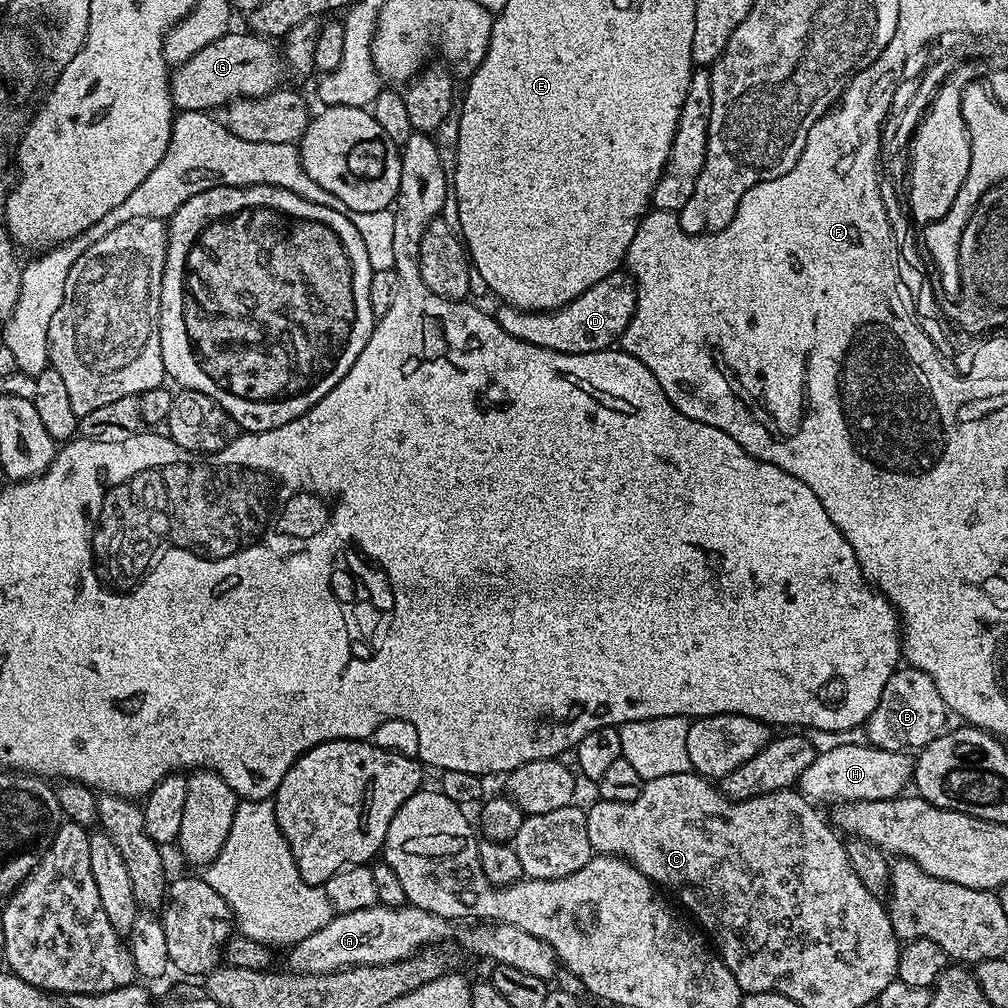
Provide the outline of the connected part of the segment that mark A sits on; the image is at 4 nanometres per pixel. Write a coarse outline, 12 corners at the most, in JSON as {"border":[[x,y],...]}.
{"border":[[421,908],[333,915],[287,949],[289,973],[410,959],[448,936]]}

